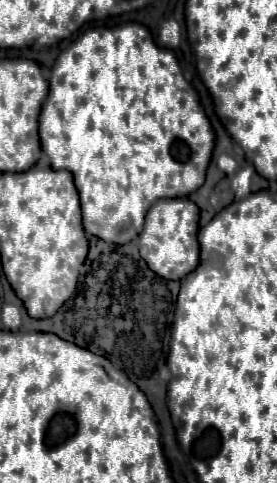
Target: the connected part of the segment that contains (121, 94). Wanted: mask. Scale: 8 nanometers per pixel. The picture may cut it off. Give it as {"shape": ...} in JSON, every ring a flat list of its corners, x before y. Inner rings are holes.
{"shape":[[137,22,115,26,113,34,109,34,107,38,103,38,101,34,95,34,95,38,91,38,91,34,83,34,81,40,77,40,69,50,65,50,65,52,59,54,59,58,57,58,57,62,53,66,49,84,51,84,51,90,49,90,49,96,47,96,47,100,43,104,43,110,41,110,41,116,39,116,41,146,47,152,47,156,51,160,51,166,55,170,63,168,63,170,69,170,75,176,75,186,77,186,79,196,81,196,83,226,85,226,87,234,99,236,105,242,127,244,127,242,131,242,133,238,137,238,141,234,141,230,143,230,143,218,145,218,149,206,155,200,159,200,159,198,185,198,187,194,191,194,191,192,195,192,197,188,203,186,203,182,205,182,205,170,209,166,213,144,215,144,215,132,211,128,209,118,203,112,203,106,199,102,197,92,185,80,183,70,181,70,181,66,177,62,175,52,159,46,153,40,153,34,145,26,141,26],[97,46,103,46,103,52,99,52]]}

